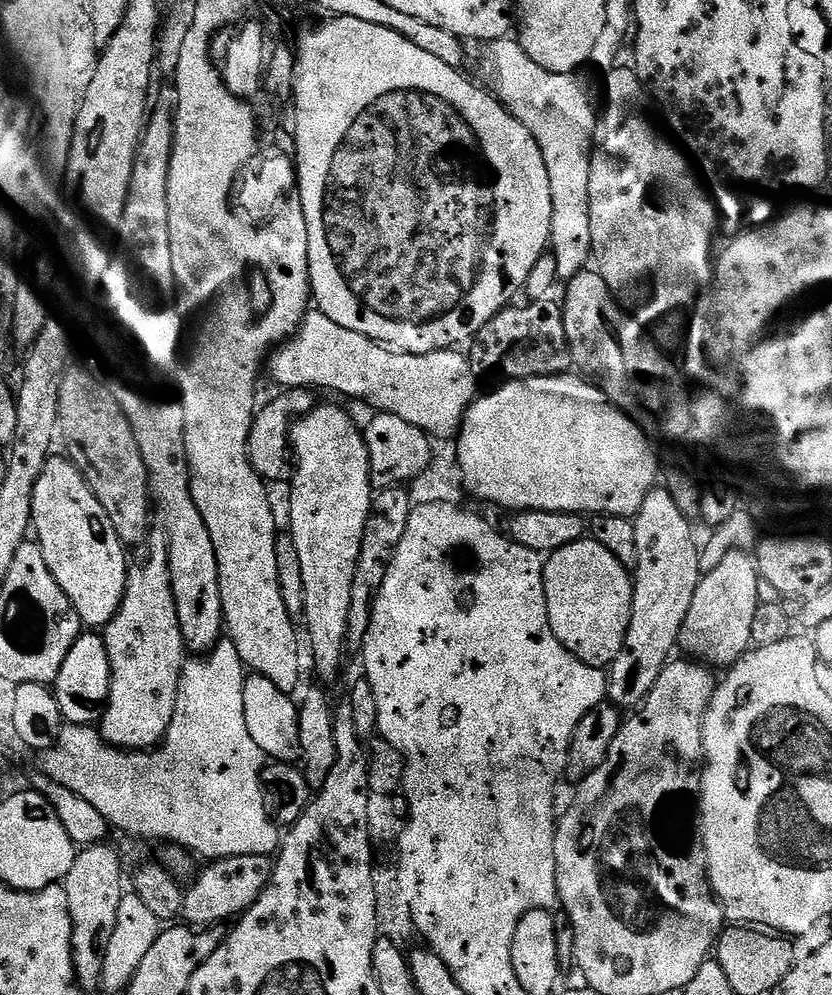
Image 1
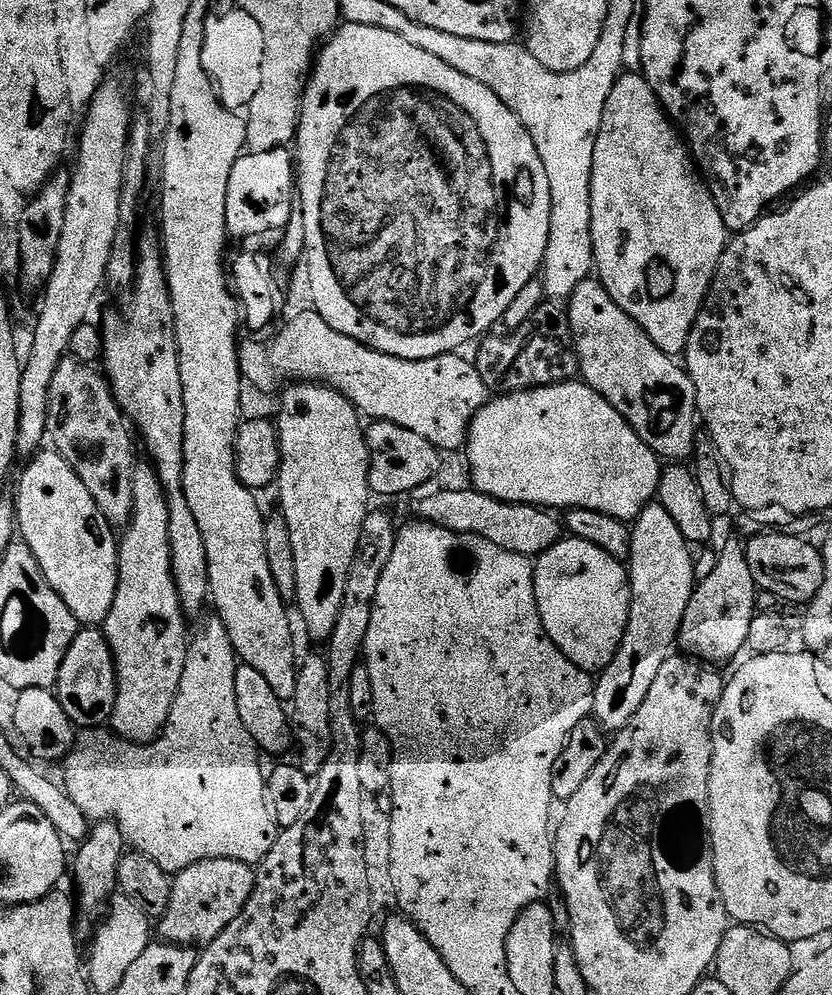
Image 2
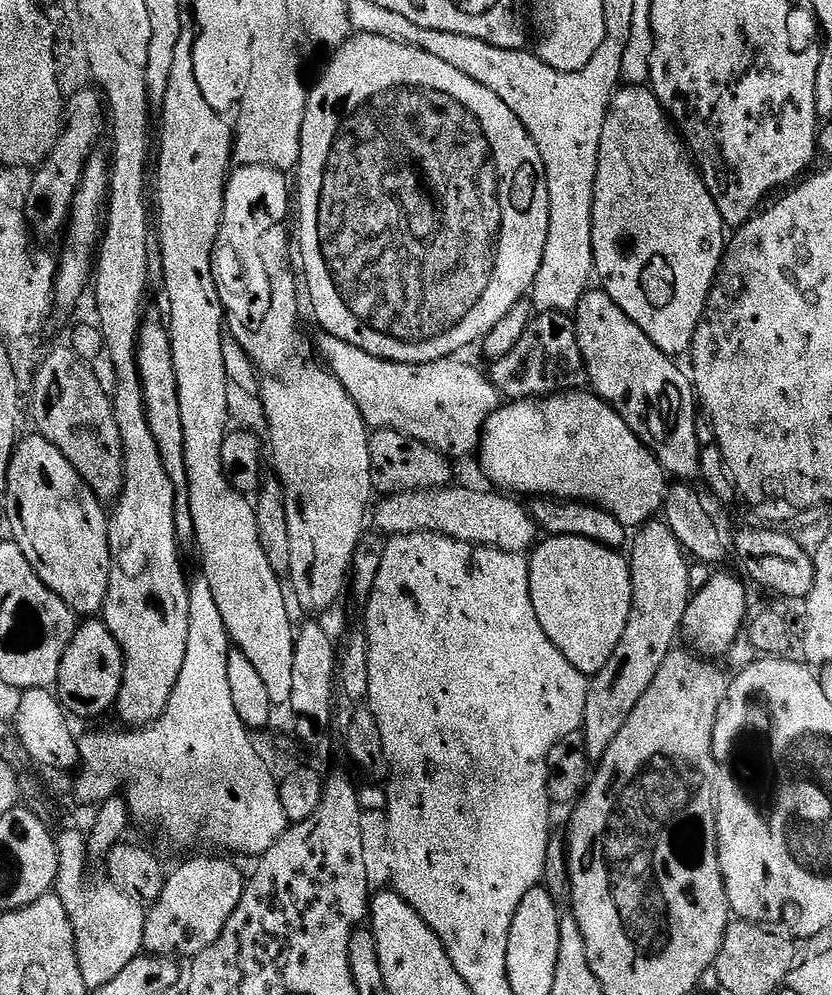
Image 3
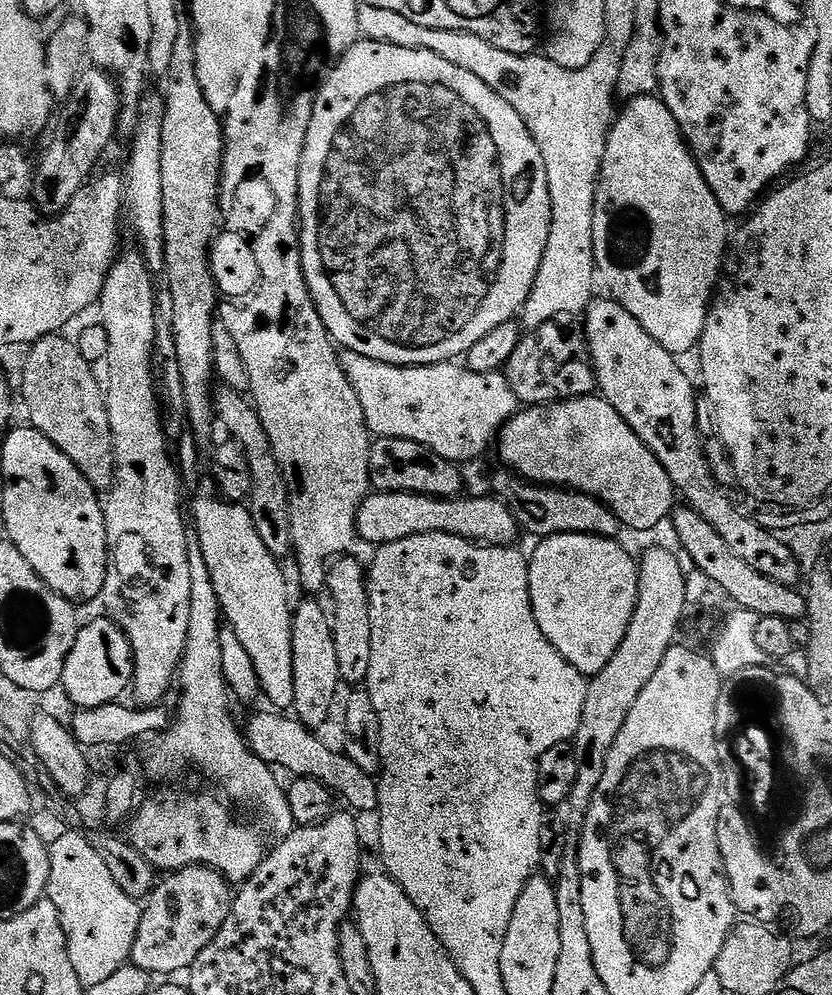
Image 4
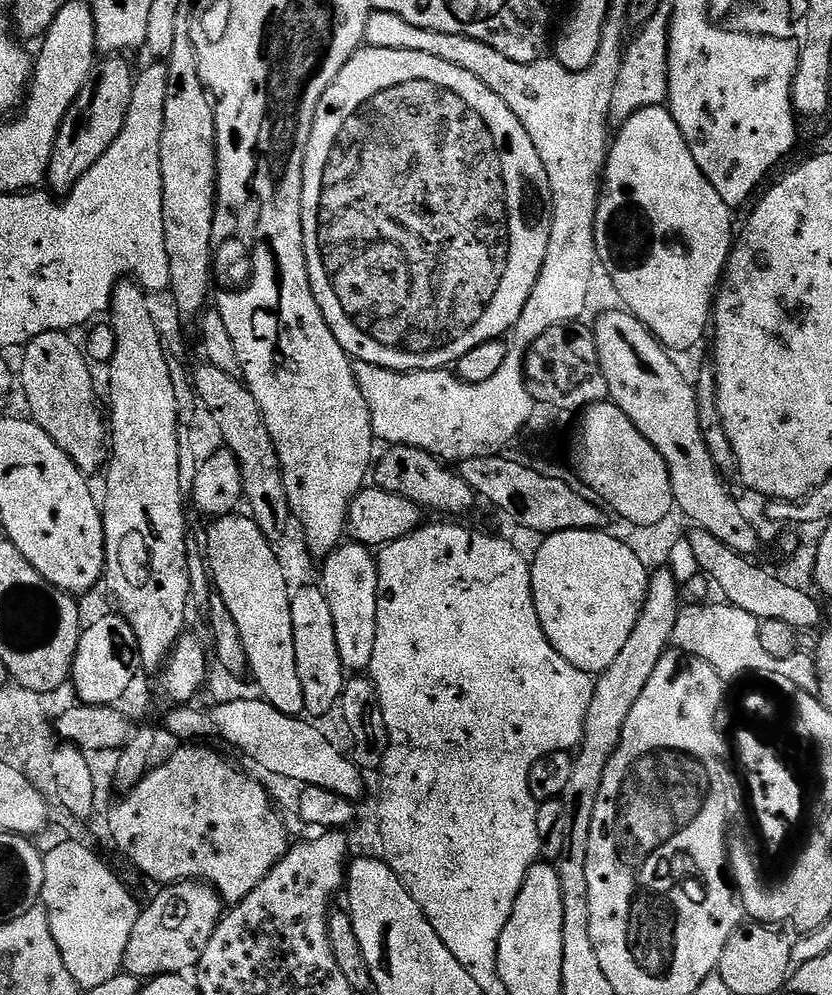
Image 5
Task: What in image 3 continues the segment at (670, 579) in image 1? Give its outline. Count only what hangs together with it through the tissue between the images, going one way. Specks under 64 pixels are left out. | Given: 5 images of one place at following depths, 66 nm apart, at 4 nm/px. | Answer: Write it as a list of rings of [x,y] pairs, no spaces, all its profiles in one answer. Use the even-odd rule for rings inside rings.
[[[663,522],[645,524],[635,533],[630,544],[631,548],[632,609],[630,618],[626,622],[626,630],[622,634],[622,638],[616,643],[616,649],[610,662],[606,662],[606,666],[598,675],[591,677],[588,685],[582,731],[584,733],[584,750],[589,761],[592,762],[604,759],[610,742],[614,742],[618,730],[622,730],[622,726],[626,726],[626,718],[630,718],[634,706],[638,706],[642,694],[646,694],[646,690],[650,690],[650,682],[654,682],[654,674],[658,674],[662,662],[666,662],[668,655],[673,652],[675,644],[672,643],[681,635],[683,616],[686,614],[692,592],[688,577],[690,564],[686,559],[684,547],[680,545],[678,538],[674,538],[674,534],[668,529],[667,524]]]

